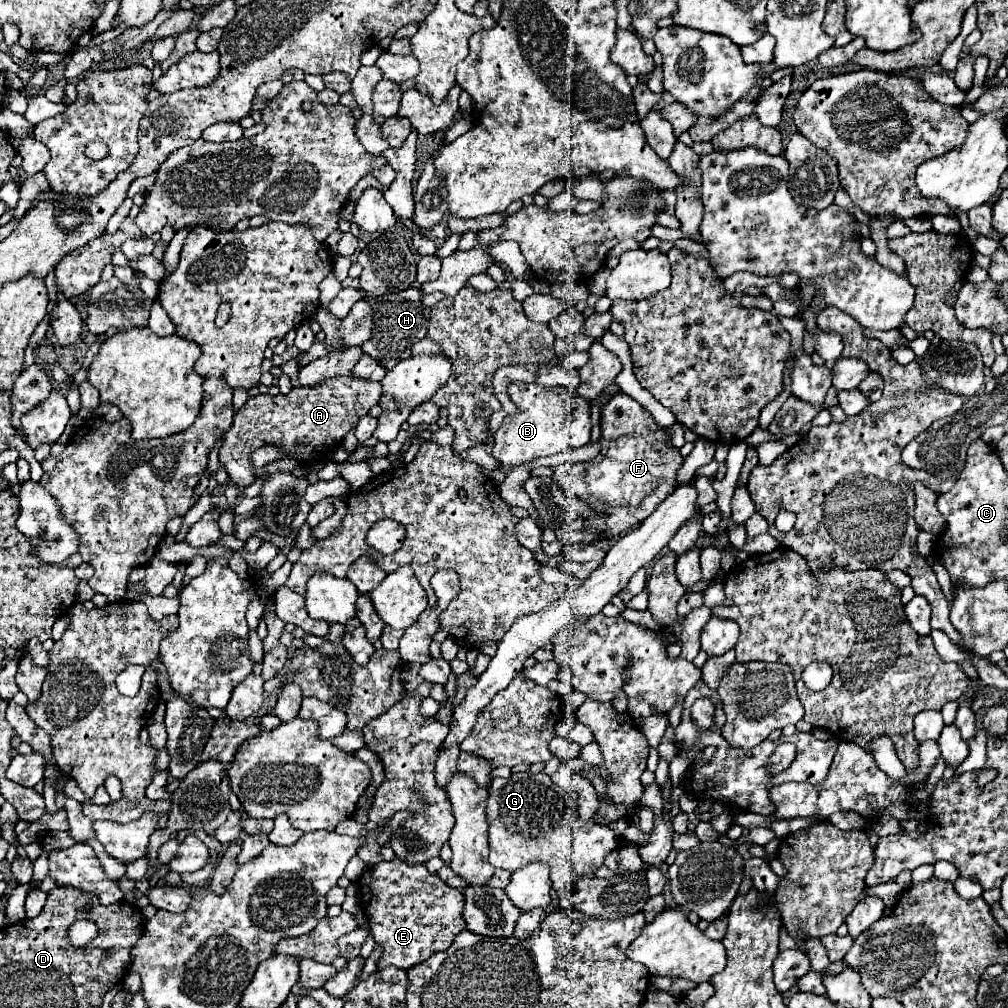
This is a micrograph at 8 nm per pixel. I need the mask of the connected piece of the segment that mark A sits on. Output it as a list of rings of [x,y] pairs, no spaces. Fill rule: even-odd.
[[[345,374],[331,378],[315,388],[293,388],[287,396],[259,394],[255,398],[249,398],[245,406],[235,414],[233,426],[225,432],[225,440],[219,450],[219,462],[227,470],[229,480],[239,488],[247,488],[255,482],[249,458],[251,452],[261,448],[263,444],[275,444],[287,458],[295,456],[299,458],[301,466],[311,468],[317,462],[329,460],[333,450],[341,446],[343,436],[351,432],[373,406],[379,404],[379,396],[379,382]]]

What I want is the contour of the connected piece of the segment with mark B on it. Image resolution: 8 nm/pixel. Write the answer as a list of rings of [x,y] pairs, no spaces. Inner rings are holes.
[[[515,382],[509,386],[509,396],[517,406],[513,416],[507,416],[501,428],[493,434],[493,456],[505,466],[513,468],[541,456],[557,454],[565,448],[577,448],[591,442],[589,402],[567,388],[545,388],[529,382]]]

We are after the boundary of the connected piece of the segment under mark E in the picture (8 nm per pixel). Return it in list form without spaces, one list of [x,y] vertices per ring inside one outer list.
[[[395,858],[391,862],[379,862],[363,872],[357,882],[361,896],[361,910],[365,910],[371,934],[383,948],[377,968],[387,966],[409,970],[415,964],[425,962],[435,952],[447,950],[455,936],[465,928],[461,916],[463,890],[445,886],[437,874],[431,874],[423,864],[409,866]]]

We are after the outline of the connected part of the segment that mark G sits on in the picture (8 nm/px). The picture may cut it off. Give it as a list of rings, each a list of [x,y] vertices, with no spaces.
[[[519,772],[509,778],[495,778],[489,786],[489,864],[515,872],[531,862],[545,862],[551,868],[553,888],[571,888],[579,878],[593,878],[603,860],[619,844],[611,828],[597,822],[583,822],[577,814],[577,792],[567,792],[553,784],[547,774]]]

